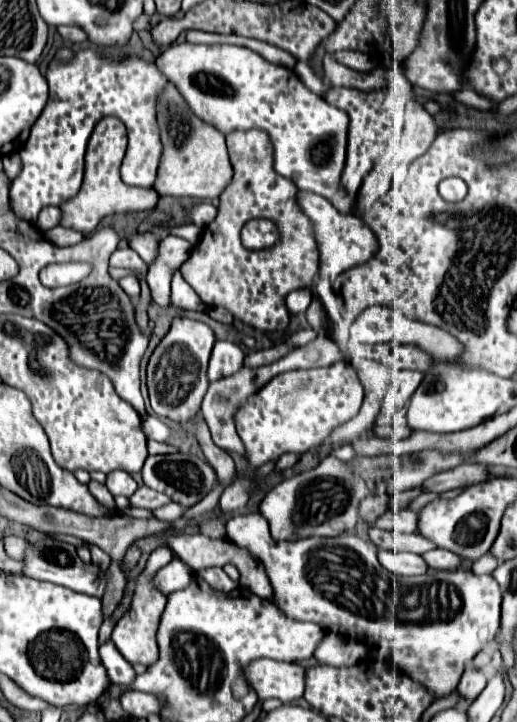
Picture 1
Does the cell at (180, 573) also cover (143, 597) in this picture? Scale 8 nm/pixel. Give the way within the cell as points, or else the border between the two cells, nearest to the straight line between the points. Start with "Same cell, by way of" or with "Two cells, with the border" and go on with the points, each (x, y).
Two cells, with the border (167, 596), (152, 584), (152, 578), (154, 578), (159, 569), (165, 567), (174, 558)

